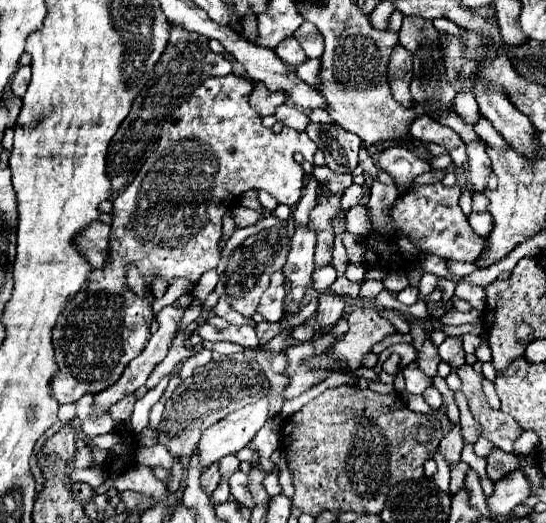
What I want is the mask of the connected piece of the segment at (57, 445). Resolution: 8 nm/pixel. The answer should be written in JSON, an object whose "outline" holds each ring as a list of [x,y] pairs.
{"outline":[[[63,425],[53,437],[45,441],[45,453],[55,453],[61,459],[71,459],[75,453],[75,431],[71,425]]]}

